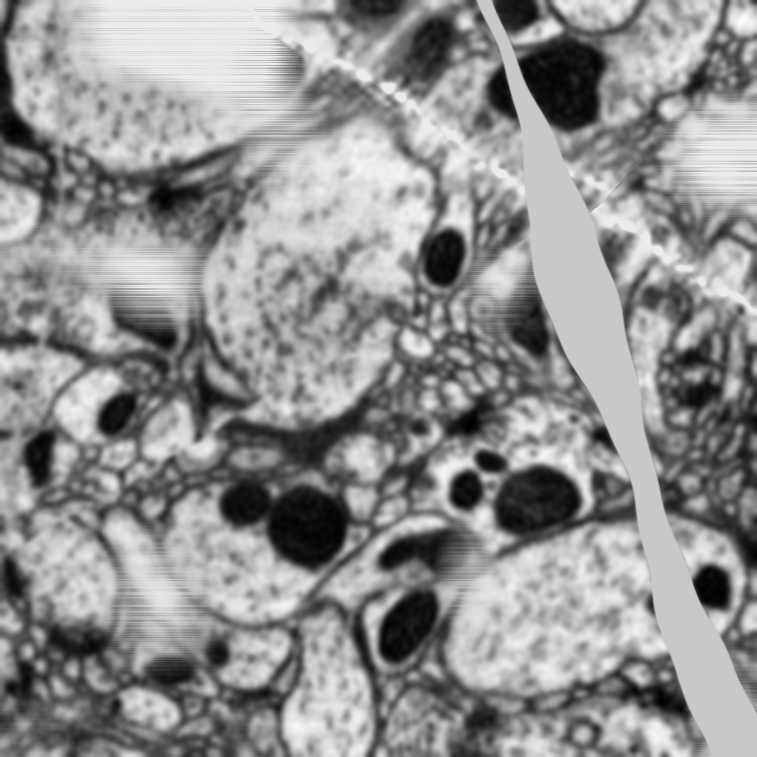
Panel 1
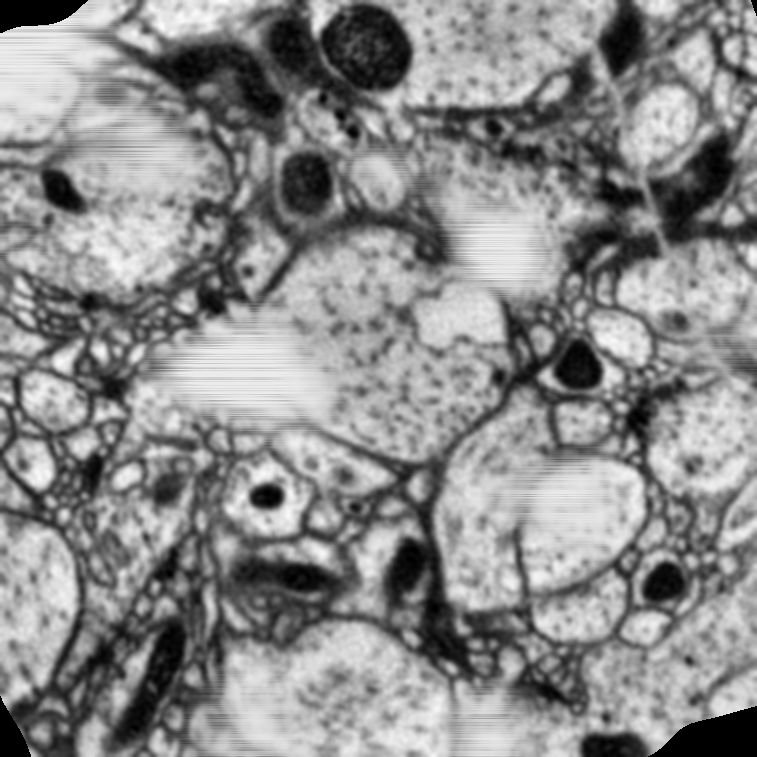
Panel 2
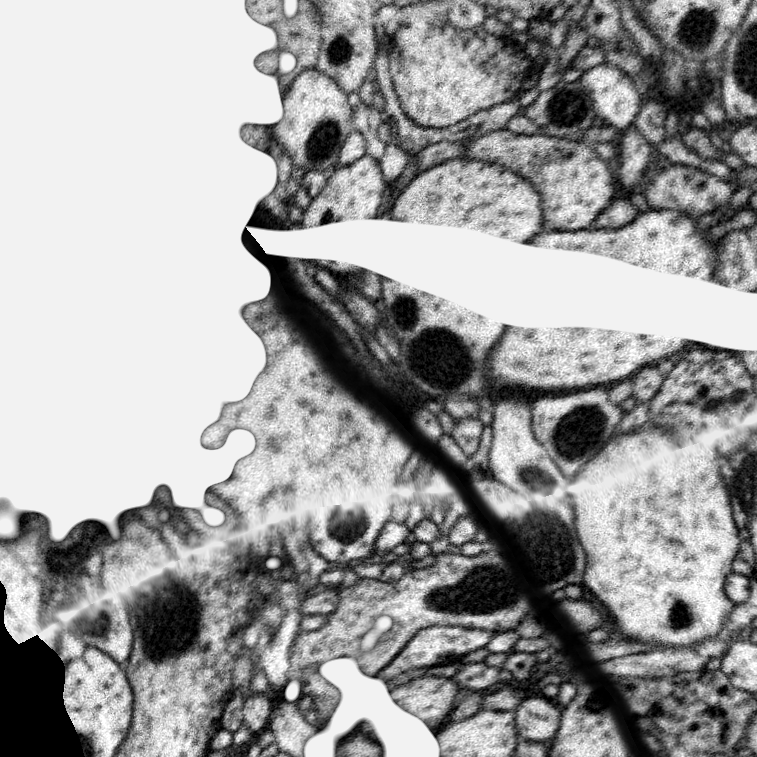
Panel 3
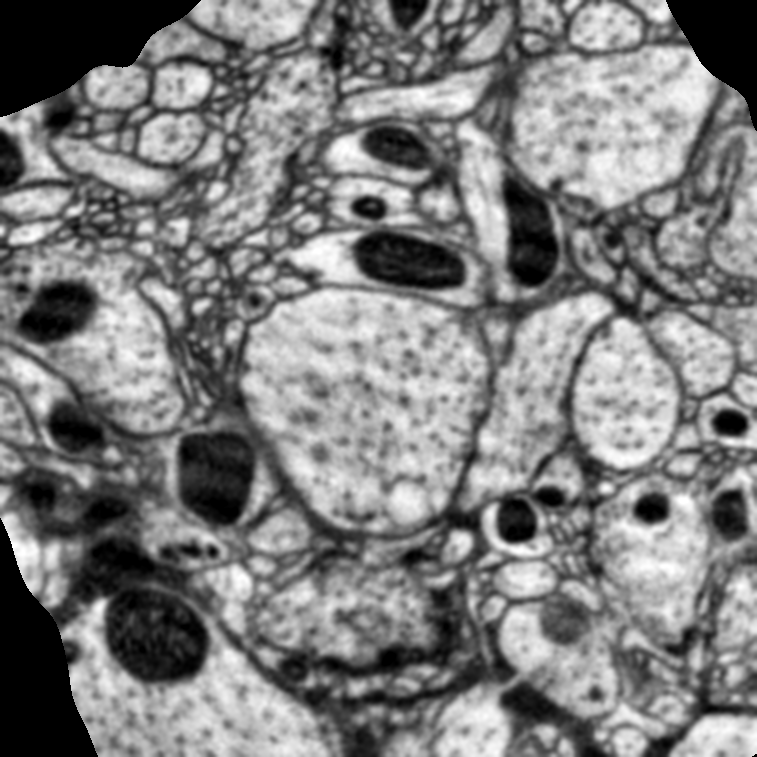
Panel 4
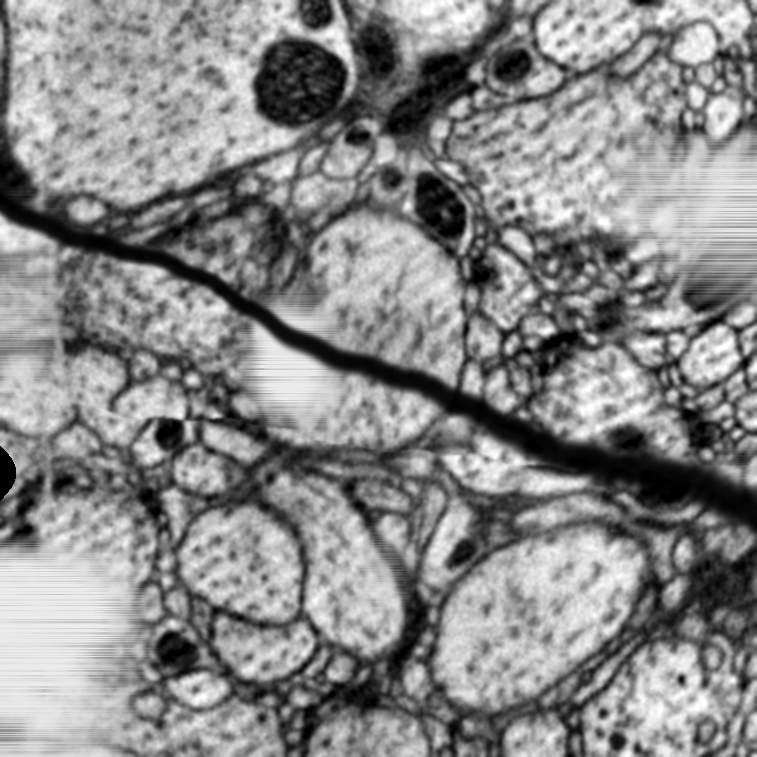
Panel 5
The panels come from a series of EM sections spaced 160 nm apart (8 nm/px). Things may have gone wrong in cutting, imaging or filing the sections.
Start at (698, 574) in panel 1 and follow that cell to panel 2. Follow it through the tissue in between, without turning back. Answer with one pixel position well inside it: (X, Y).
(341, 700)

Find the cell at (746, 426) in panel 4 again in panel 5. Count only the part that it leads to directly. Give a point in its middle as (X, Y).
(174, 648)

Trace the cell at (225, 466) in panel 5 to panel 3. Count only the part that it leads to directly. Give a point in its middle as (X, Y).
(352, 200)

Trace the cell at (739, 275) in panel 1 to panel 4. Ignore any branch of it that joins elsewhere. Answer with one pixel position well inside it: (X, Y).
(171, 138)

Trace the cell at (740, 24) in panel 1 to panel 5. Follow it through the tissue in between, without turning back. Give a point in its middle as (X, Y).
(696, 45)

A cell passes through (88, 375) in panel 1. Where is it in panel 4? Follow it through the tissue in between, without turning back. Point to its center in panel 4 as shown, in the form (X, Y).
(520, 581)

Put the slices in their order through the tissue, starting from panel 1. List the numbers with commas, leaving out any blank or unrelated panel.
1, 3, 5, 2, 4

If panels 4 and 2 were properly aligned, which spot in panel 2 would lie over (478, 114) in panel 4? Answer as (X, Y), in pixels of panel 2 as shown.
(267, 655)

